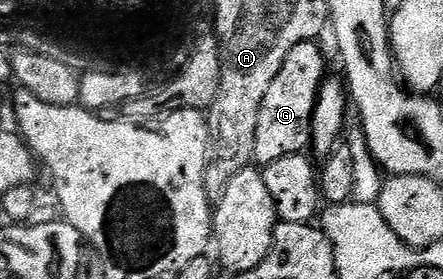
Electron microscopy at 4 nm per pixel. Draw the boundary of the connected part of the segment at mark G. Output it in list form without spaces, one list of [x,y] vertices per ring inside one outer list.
[[[309,40],[300,42],[288,50],[280,74],[272,78],[264,102],[260,102],[260,114],[256,118],[256,142],[254,160],[265,166],[276,162],[276,158],[291,156],[297,152],[305,153],[310,148],[310,127],[312,114],[316,110],[318,91],[323,80],[327,79],[326,56],[322,53],[321,43]]]

